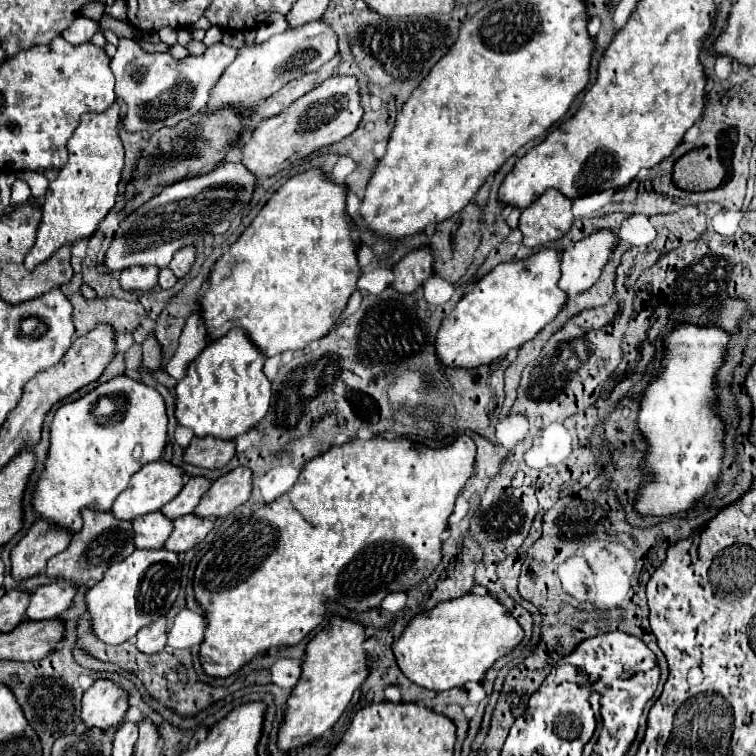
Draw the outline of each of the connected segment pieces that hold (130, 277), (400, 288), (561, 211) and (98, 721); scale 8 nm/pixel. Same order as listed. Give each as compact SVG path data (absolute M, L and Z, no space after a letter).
M132 266L120 272L120 286L124 290L152 290L158 284L156 266Z
M426 248L408 252L394 268L394 282L390 284L400 294L416 292L432 274L432 254Z
M548 190L520 216L520 232L524 234L522 244L536 248L560 240L566 236L572 222L572 202L560 196L560 192Z
M110 680L94 682L82 698L82 724L86 728L108 730L124 720L128 710L128 694Z

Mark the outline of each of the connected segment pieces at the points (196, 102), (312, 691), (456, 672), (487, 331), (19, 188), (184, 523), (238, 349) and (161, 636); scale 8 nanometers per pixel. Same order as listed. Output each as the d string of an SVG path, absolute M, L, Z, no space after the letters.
M122 38L110 62L116 76L116 96L126 104L120 126L126 132L156 132L162 126L174 126L180 120L200 112L200 108L204 108L208 102L208 90L222 76L224 68L236 58L236 52L236 48L218 42L206 48L206 52L200 56L174 60L172 54L142 52L140 44Z
M332 616L330 622L316 632L316 636L306 644L306 654L302 660L302 676L292 688L288 698L288 708L278 730L278 748L290 752L294 748L306 746L312 740L328 732L346 710L354 690L366 680L368 664L362 642L366 640L364 626L340 616Z
M464 594L460 598L440 602L428 612L414 616L402 636L392 644L402 674L414 684L428 690L462 688L466 682L480 682L484 672L502 656L506 656L524 638L520 624L490 594Z
M542 248L540 252L518 260L498 264L482 276L442 320L436 334L436 358L442 366L476 368L532 340L548 322L556 318L566 304L566 292L558 288L560 252Z
M17 179L12 185L11 199L13 204L21 204L26 202L31 197L31 190L28 184L21 180Z
M188 514L184 518L176 518L174 530L168 536L168 540L164 542L164 548L168 548L170 552L176 552L176 554L182 554L182 552L194 548L200 540L204 540L212 528L214 528L214 520L196 518L192 514Z
M240 328L230 330L226 336L220 340L210 342L202 354L190 362L188 372L184 380L176 384L176 420L180 426L186 426L194 432L194 436L204 438L204 436L214 436L220 440L236 440L238 436L246 434L250 428L254 428L264 414L268 412L270 406L270 380L264 376L262 366L264 366L264 356L258 352L258 348L248 340L246 332L240 332Z
M156 620L148 628L142 628L134 640L136 650L142 654L156 654L162 652L166 646L166 620Z

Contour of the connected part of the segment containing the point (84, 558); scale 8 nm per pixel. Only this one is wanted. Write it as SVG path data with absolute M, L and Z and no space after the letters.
M88 508L80 514L82 514L82 522L84 522L82 528L72 536L72 540L64 552L60 552L48 560L44 574L50 578L70 580L72 584L78 584L78 586L88 586L88 584L100 582L102 574L114 562L120 562L134 552L132 522L124 524L124 522L112 520L112 516L110 516L112 512L92 512Z

